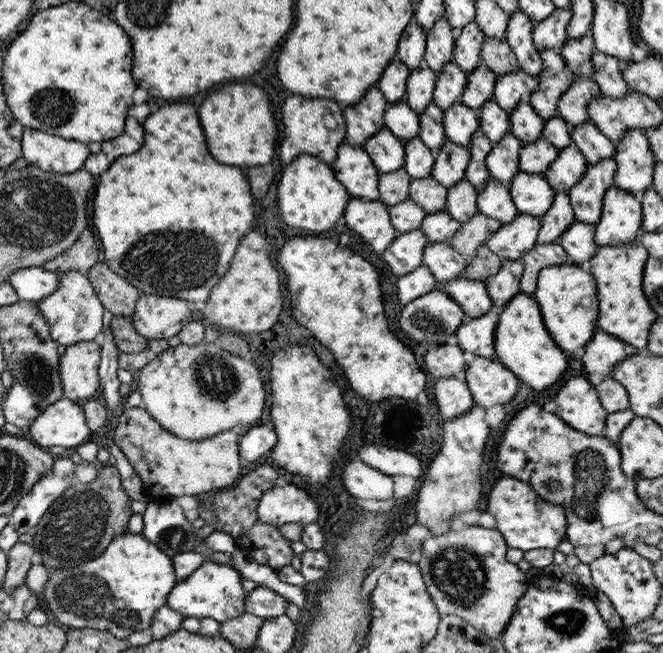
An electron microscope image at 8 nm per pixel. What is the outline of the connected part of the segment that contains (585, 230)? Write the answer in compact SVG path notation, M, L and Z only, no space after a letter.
M574 221L563 234L559 236L557 244L562 247L568 255L570 263L585 267L593 254L596 252L594 241L593 224L585 224L585 222Z

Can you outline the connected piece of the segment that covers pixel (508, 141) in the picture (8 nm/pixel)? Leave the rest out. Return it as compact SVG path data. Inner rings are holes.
M509 133L492 146L491 152L485 156L488 174L505 186L511 185L519 167L517 159L522 145Z

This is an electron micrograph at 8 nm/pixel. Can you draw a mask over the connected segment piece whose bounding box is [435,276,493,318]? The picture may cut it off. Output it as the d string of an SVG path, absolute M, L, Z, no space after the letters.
M461 276L449 282L435 282L435 288L447 293L461 307L466 318L479 318L493 306L484 283L480 281Z

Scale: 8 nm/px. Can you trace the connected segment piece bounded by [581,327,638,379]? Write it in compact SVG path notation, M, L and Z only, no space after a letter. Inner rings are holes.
M598 327L593 330L591 340L583 348L582 366L588 374L599 374L601 378L611 378L611 370L617 362L633 356L636 348L603 332Z

